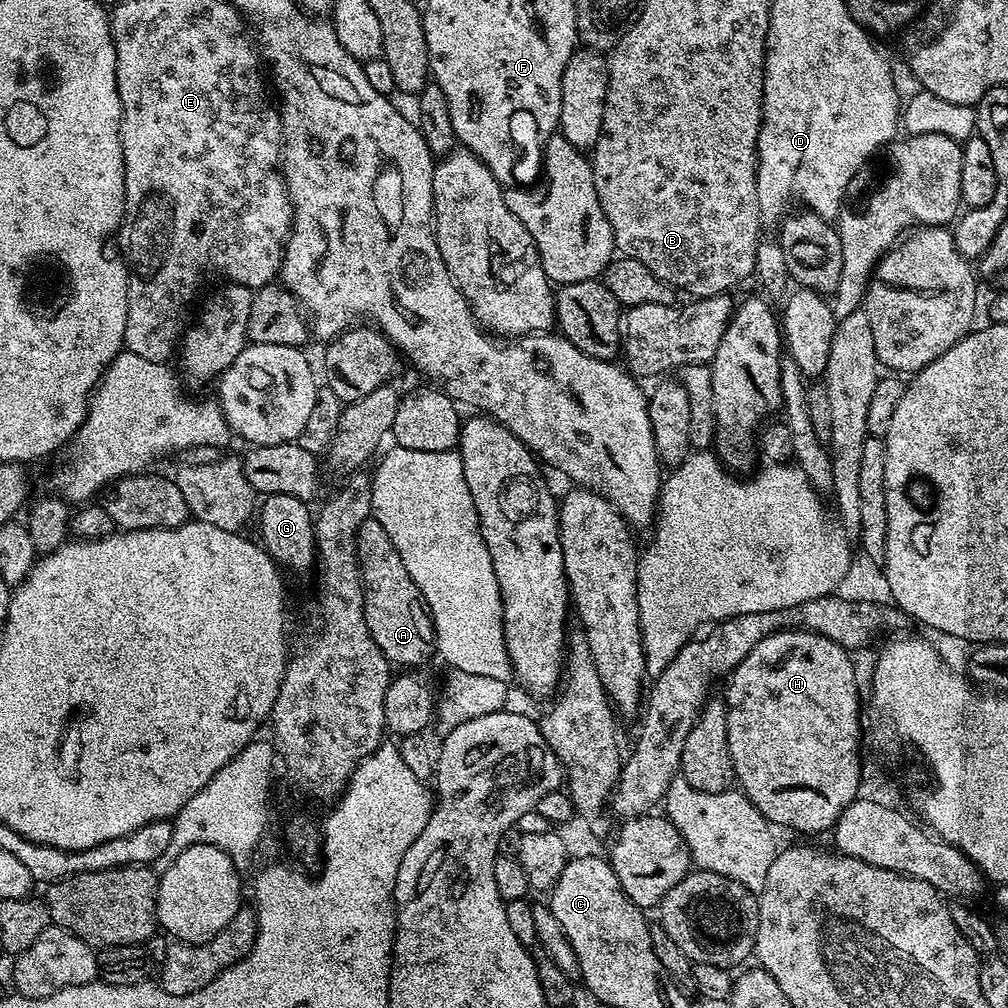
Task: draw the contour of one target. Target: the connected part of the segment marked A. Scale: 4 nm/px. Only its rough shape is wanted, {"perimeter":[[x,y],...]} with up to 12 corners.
{"perimeter":[[374,518],[356,532],[366,626],[389,664],[424,664],[424,595]]}

